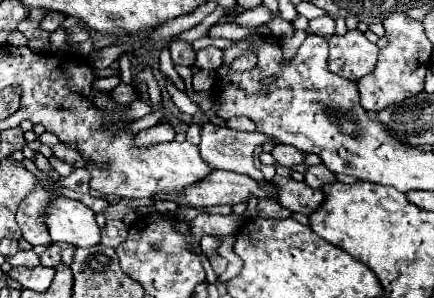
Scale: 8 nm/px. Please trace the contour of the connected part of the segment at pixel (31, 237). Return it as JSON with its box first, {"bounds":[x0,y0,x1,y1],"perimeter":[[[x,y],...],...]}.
{"bounds":[16,172,64,246],"perimeter":[[[42,172],[42,174],[48,180],[50,186],[44,186],[42,180],[36,176],[34,192],[28,194],[16,210],[16,222],[22,230],[22,236],[32,246],[50,246],[52,244],[52,238],[48,236],[48,228],[44,224],[44,216],[46,216],[46,210],[48,210],[48,202],[52,202],[54,196],[62,196],[60,190],[64,188],[48,172]]]}

